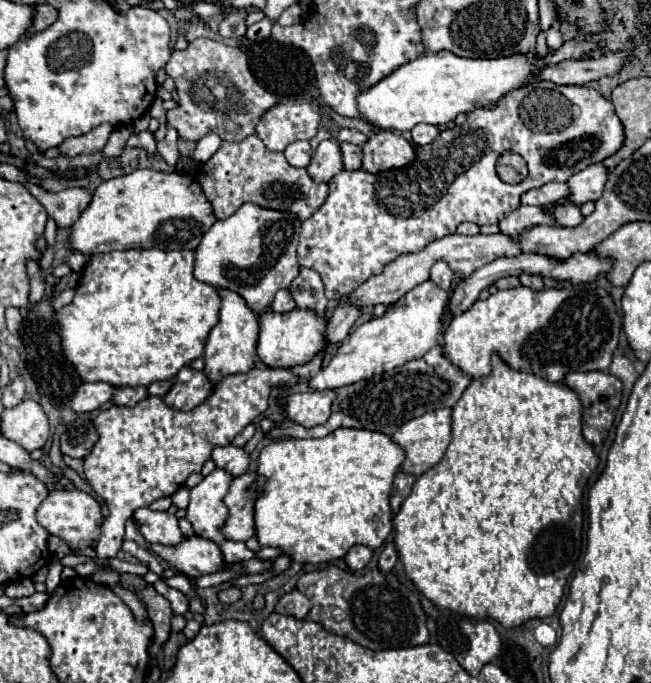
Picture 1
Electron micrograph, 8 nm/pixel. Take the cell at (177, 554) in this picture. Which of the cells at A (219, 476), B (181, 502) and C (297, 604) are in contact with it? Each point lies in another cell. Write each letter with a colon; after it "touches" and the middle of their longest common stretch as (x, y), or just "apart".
A: touches (217, 546)
B: apart
C: apart

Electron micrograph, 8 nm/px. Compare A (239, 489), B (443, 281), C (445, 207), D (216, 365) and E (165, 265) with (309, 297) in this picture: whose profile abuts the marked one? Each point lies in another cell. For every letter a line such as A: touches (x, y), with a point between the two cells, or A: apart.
A: apart
B: apart
C: touches (321, 280)
D: apart
E: apart

